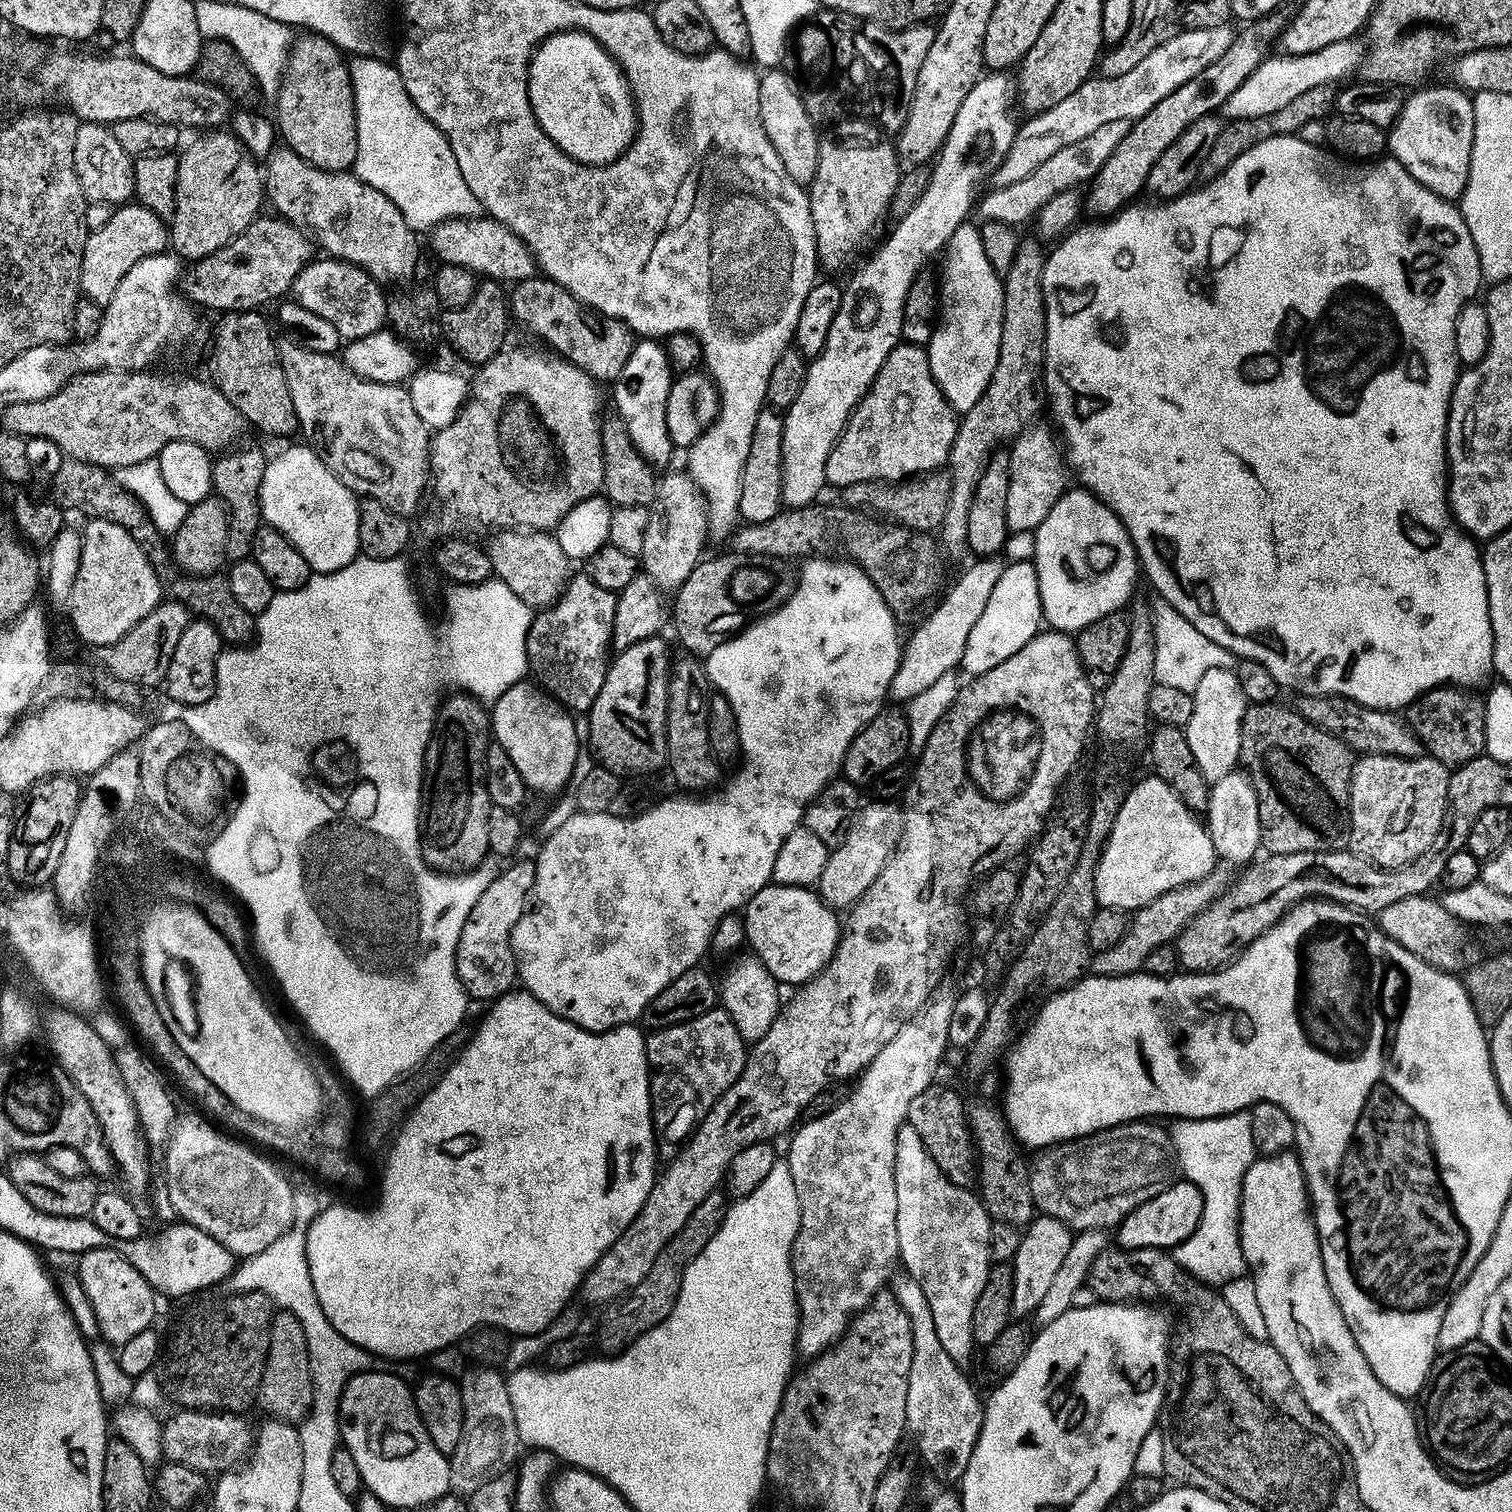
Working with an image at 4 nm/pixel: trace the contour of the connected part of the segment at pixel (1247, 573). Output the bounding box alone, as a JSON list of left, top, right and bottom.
[1042,134,1494,710]

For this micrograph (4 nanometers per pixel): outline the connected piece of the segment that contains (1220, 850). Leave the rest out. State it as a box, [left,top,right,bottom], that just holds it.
[1206,770,1261,865]

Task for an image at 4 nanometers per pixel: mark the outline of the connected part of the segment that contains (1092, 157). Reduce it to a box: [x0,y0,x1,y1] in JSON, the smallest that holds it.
[978,120,1129,226]

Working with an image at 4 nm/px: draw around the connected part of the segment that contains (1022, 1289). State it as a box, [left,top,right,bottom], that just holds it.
[1011,1214,1074,1318]

